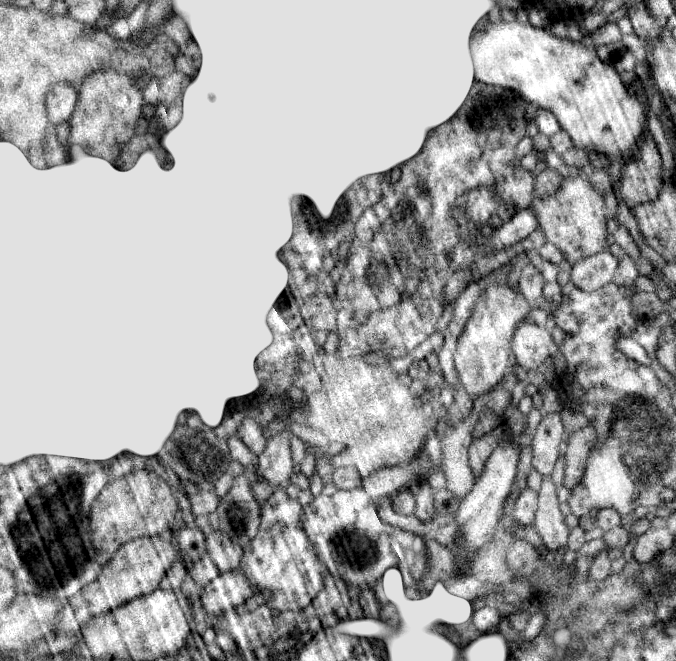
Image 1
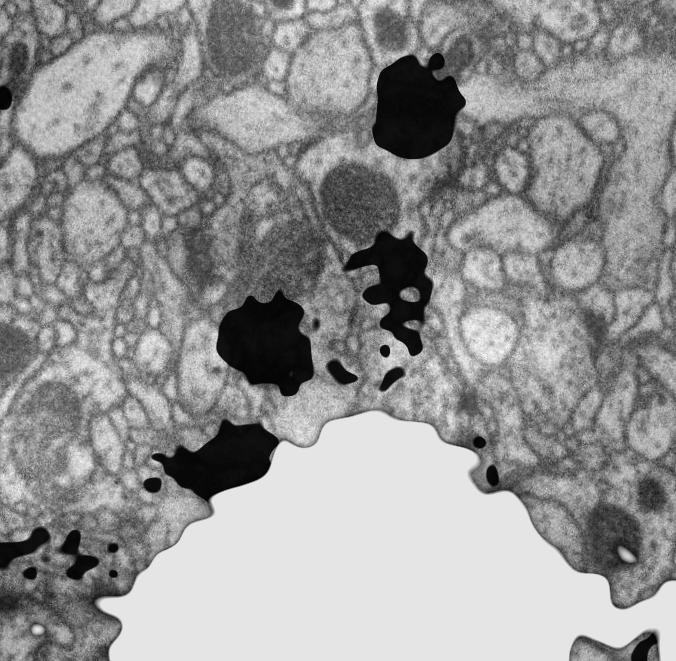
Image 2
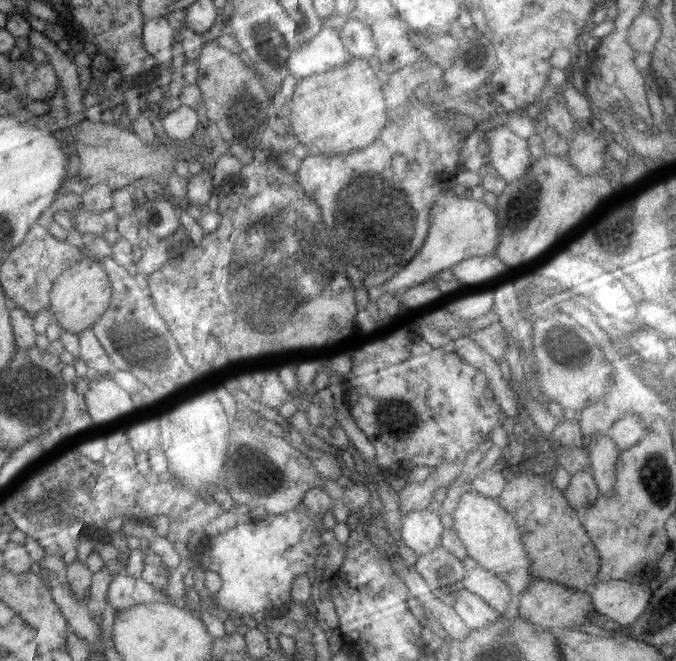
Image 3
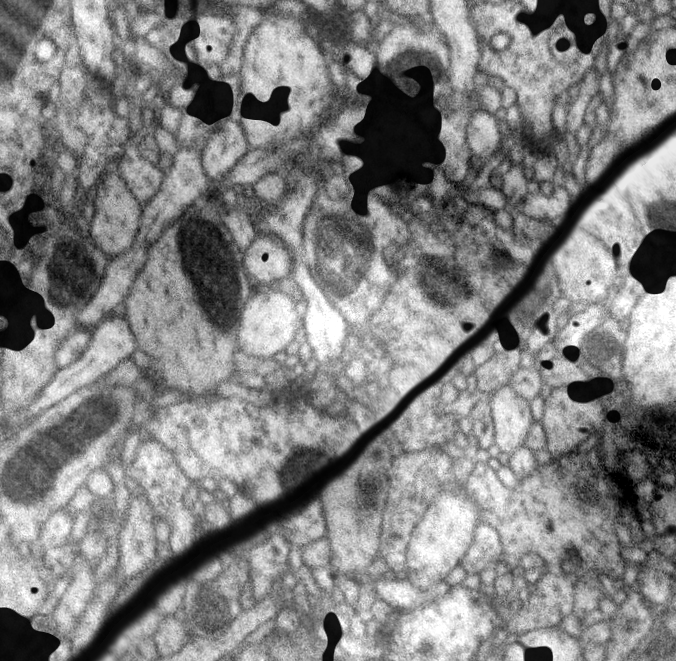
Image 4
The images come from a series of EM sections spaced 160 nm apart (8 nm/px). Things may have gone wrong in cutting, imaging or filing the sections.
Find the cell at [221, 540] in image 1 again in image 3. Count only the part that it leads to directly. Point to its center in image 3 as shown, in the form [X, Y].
[443, 572]

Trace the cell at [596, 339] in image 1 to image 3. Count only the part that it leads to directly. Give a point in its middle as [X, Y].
[75, 508]

